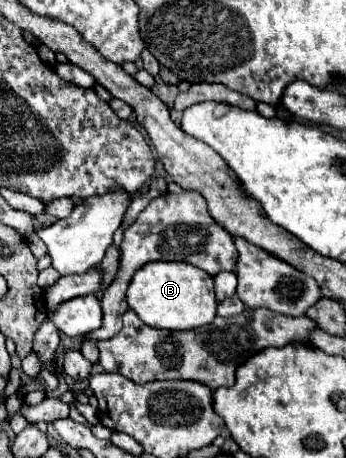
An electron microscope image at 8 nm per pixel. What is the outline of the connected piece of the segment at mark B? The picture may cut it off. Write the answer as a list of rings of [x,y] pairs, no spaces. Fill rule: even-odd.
[[[154,261],[136,271],[126,293],[126,301],[136,315],[154,329],[188,331],[208,325],[216,317],[214,279],[206,271],[182,261]]]

